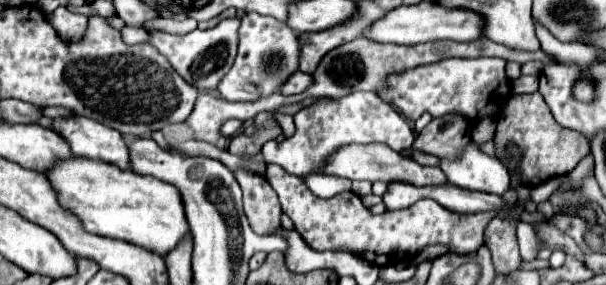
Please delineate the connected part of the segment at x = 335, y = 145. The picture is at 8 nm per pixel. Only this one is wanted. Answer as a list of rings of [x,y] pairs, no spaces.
[[[351,92],[343,98],[321,98],[301,108],[293,118],[297,132],[291,138],[285,138],[283,142],[269,140],[263,146],[265,160],[269,164],[283,166],[293,176],[319,174],[321,168],[329,164],[329,158],[345,144],[383,142],[389,148],[401,152],[409,148],[415,140],[409,122],[401,114],[397,114],[387,102],[381,102],[375,92]]]

